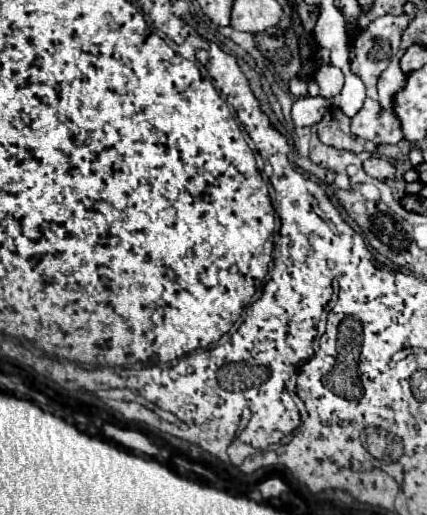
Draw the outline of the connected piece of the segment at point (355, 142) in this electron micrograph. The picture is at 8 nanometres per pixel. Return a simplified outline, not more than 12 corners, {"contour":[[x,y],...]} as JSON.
{"contour":[[331,108],[317,124],[319,140],[349,152],[377,146],[349,130],[349,118]]}

